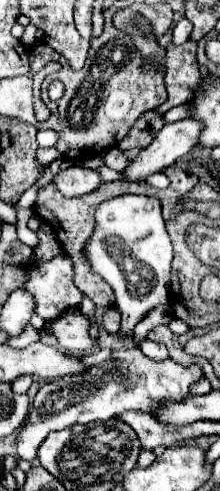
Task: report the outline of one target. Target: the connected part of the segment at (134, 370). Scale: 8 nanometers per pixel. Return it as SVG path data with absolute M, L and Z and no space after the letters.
M160 305L148 312L148 314L135 326L133 331L134 344L130 348L114 350L112 356L96 366L90 366L88 374L76 374L76 376L62 376L46 386L42 386L34 398L28 424L20 432L20 438L16 442L18 456L22 460L36 460L38 446L48 436L48 432L70 428L72 424L88 424L88 422L104 422L110 418L118 418L126 410L152 414L154 410L162 408L170 402L186 400L190 394L192 384L196 384L204 372L198 364L182 366L174 362L172 358L166 358L162 362L150 360L142 354L140 343L147 334L159 325L168 324L174 319L172 310L166 305Z

